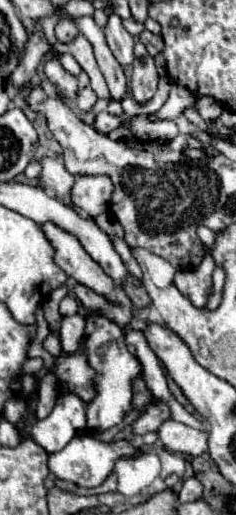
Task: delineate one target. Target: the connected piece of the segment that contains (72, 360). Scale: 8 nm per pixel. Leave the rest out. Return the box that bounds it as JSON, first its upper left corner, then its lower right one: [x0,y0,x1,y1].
[55,350,95,402]

